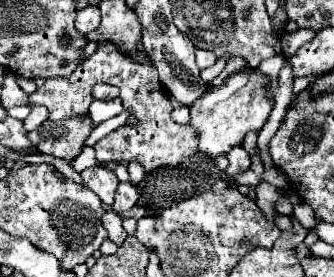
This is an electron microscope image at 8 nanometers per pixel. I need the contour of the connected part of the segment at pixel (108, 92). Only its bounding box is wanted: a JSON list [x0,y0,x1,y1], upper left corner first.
[92,83,119,101]

